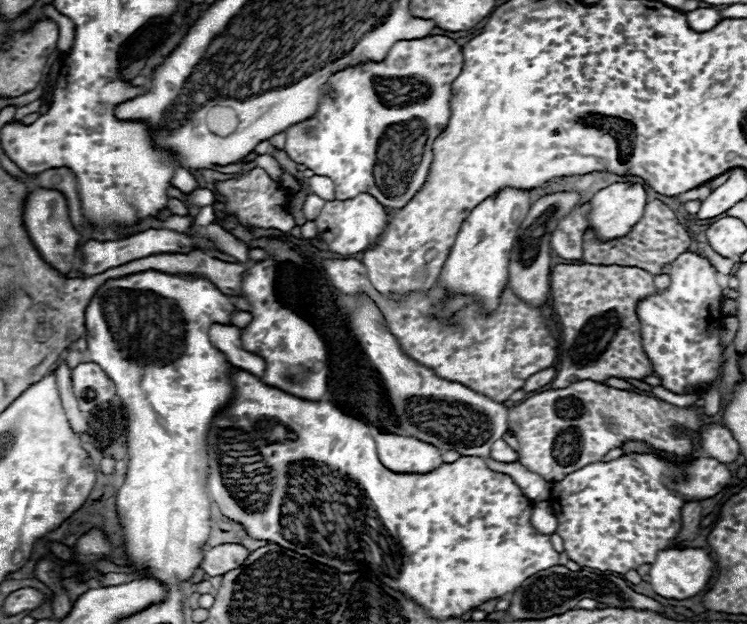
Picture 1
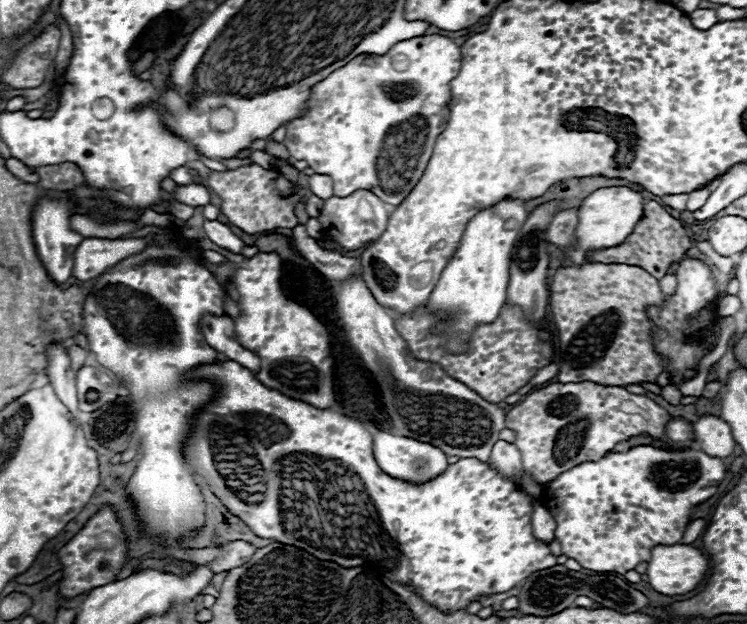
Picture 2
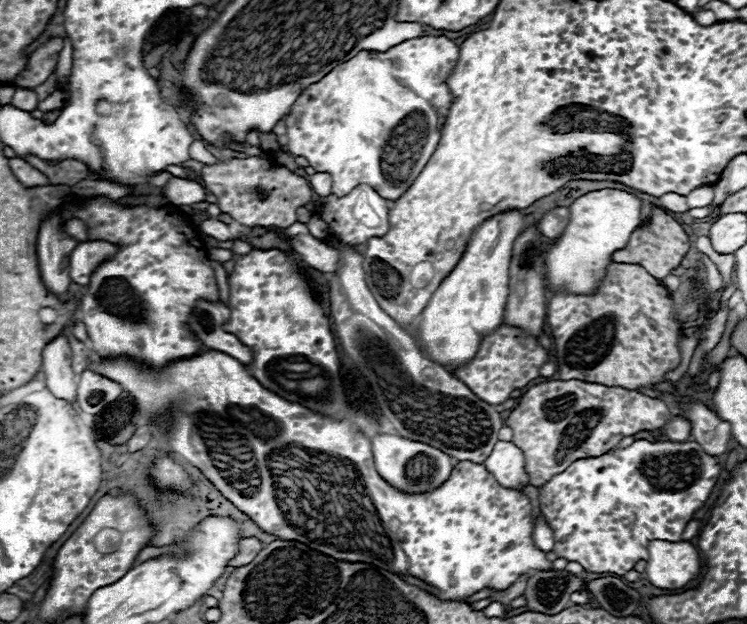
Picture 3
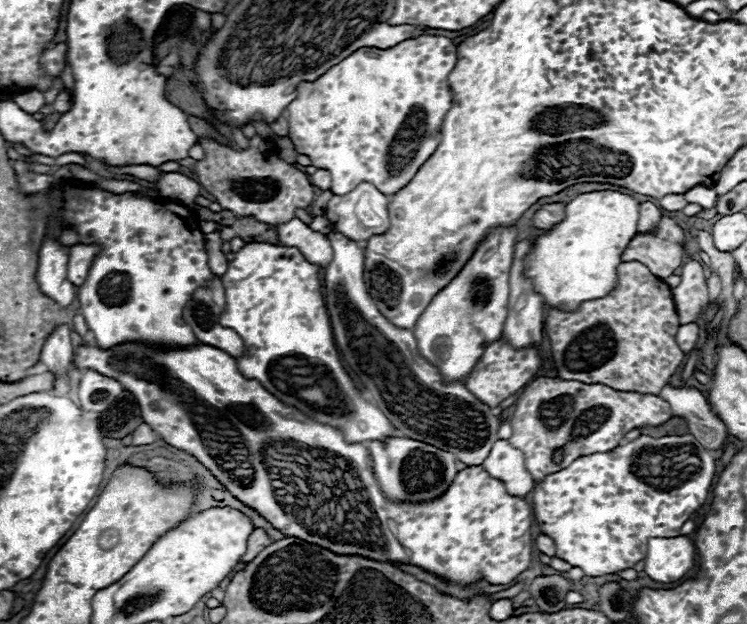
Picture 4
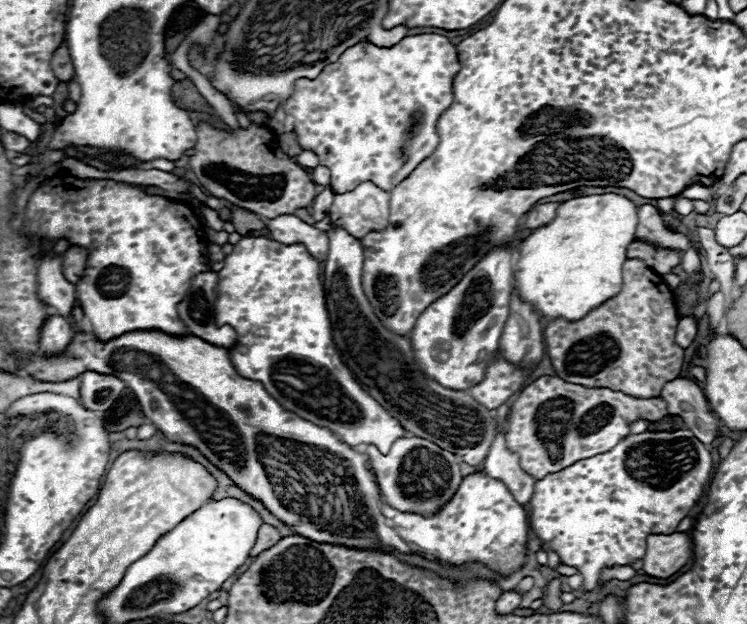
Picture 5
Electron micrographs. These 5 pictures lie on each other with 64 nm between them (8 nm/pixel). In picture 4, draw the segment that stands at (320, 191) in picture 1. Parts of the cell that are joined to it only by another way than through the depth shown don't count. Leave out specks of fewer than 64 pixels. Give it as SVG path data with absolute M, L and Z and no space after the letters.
M318 168L314 174L310 174L310 182L320 190L330 190L330 172Z

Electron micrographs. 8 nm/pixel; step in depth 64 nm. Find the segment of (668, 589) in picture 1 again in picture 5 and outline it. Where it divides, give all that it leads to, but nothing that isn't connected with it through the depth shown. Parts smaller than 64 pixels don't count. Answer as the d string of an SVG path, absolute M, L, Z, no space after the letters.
M686 532L650 534L648 548L642 558L642 570L656 578L670 578L692 556L692 542Z

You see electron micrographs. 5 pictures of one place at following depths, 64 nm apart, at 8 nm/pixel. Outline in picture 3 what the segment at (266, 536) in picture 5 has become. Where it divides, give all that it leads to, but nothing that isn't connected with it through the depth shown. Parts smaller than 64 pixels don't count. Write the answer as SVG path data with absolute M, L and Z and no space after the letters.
M256 536L244 538L244 540L240 542L240 554L238 554L234 560L230 560L230 566L238 568L238 566L250 564L250 560L254 560L254 556L256 556L262 548L264 548L264 544L262 544Z

